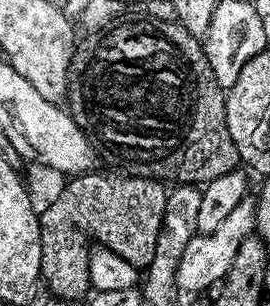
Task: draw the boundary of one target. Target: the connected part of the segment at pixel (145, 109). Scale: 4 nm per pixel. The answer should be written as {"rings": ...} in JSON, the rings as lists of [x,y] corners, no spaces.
{"rings":[[[132,20],[129,24],[117,23],[99,34],[92,34],[89,40],[81,39],[75,45],[75,52],[69,66],[68,93],[66,97],[67,111],[72,113],[74,122],[89,136],[97,149],[109,152],[116,160],[125,160],[132,164],[131,171],[138,176],[147,176],[150,180],[169,182],[173,185],[193,184],[203,186],[214,178],[222,178],[222,174],[237,171],[241,163],[238,150],[234,146],[234,138],[230,138],[230,130],[226,126],[226,106],[224,105],[225,89],[214,78],[214,70],[210,70],[210,62],[204,53],[204,45],[184,29],[184,25],[171,20]]]}

